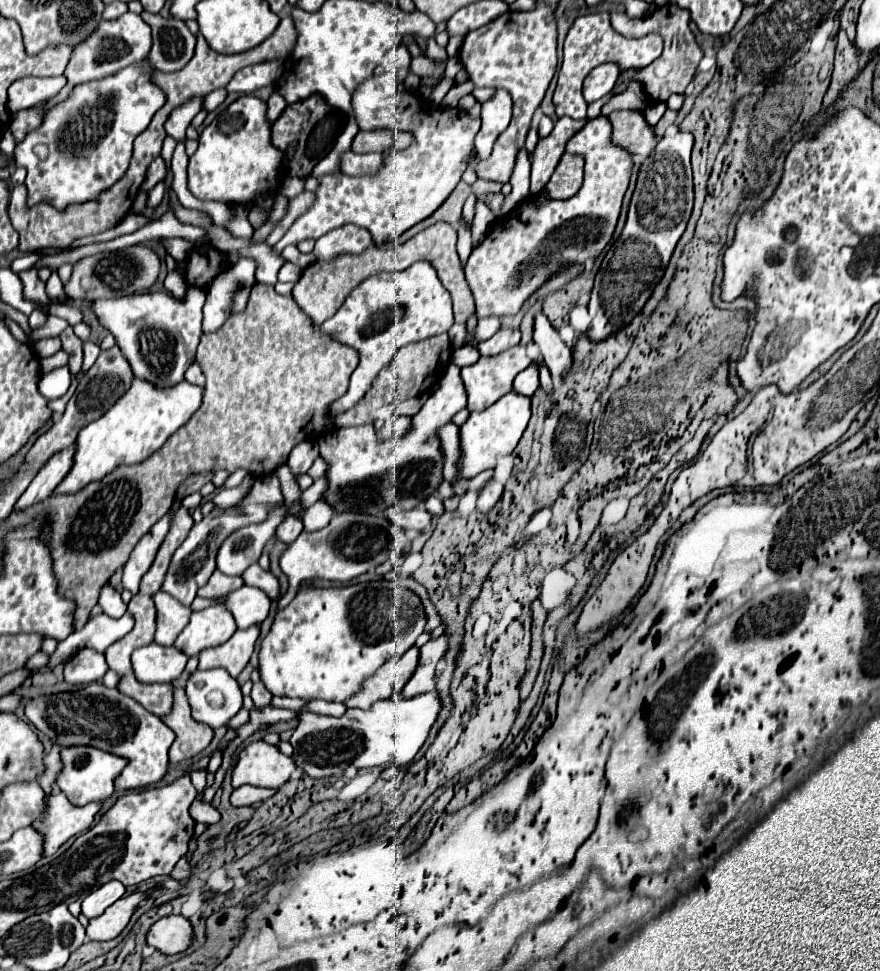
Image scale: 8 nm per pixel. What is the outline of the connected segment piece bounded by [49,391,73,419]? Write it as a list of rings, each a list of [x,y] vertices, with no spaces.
[[[67,391],[67,393],[65,393],[61,399],[57,399],[57,401],[51,401],[51,403],[49,403],[49,409],[53,411],[55,419],[63,415],[63,411],[65,411],[65,405],[67,405],[67,401],[69,401],[69,397],[71,397],[71,395],[73,395],[73,391]]]

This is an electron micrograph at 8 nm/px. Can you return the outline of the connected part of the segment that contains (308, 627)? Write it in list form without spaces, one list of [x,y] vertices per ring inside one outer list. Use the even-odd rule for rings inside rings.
[[[357,583],[331,589],[301,589],[285,609],[277,611],[271,631],[261,643],[261,681],[273,695],[281,697],[299,697],[305,701],[347,701],[361,691],[365,679],[373,677],[385,661],[391,657],[399,659],[407,649],[411,649],[417,637],[425,631],[425,625],[427,617],[419,595],[405,587],[379,589],[379,583]]]

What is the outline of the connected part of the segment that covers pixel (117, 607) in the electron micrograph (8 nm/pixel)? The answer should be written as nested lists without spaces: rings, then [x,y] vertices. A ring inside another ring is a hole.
[[[105,583],[105,587],[101,589],[99,605],[101,605],[103,613],[107,613],[109,617],[115,617],[115,619],[127,611],[127,605],[121,601],[121,595],[111,587],[111,583]]]

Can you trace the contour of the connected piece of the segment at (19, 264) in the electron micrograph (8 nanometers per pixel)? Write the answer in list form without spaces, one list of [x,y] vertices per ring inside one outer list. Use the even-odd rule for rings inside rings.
[[[36,253],[23,254],[13,261],[11,264],[11,270],[18,274],[23,270],[33,267],[40,257],[41,256]]]

